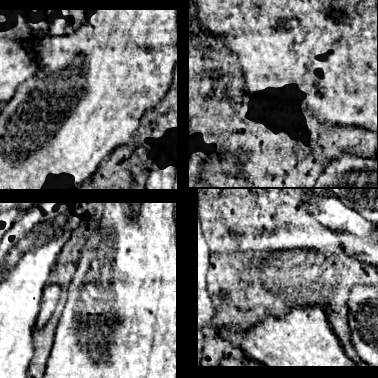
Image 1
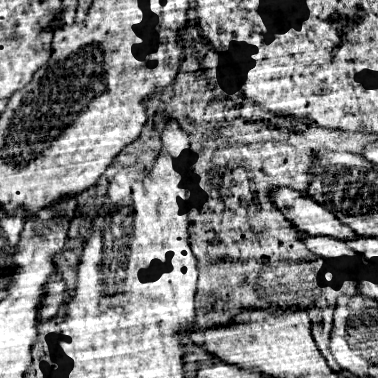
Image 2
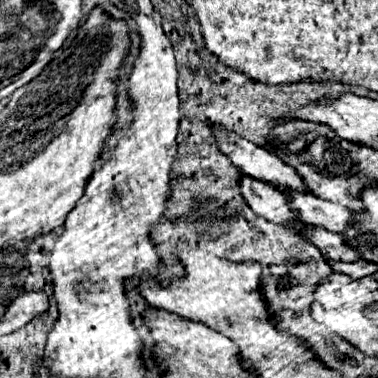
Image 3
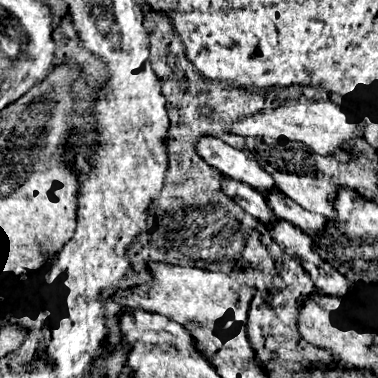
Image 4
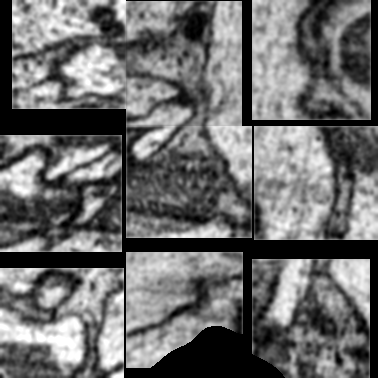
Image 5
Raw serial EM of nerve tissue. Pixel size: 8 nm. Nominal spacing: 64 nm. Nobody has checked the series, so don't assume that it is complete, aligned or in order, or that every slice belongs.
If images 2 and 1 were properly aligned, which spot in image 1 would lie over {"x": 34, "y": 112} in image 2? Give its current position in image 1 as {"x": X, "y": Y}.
{"x": 21, "y": 122}

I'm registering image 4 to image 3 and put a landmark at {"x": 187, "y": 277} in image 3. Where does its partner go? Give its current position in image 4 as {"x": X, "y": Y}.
{"x": 182, "y": 290}

